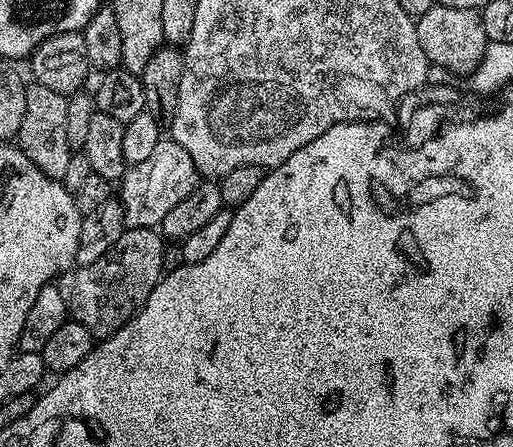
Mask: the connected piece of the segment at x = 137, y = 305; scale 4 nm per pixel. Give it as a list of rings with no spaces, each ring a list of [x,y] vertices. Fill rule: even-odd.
[[[126,228],[107,256],[90,265],[80,266],[72,274],[73,286],[67,289],[72,320],[83,323],[95,339],[107,338],[122,329],[144,307],[151,291],[160,283],[165,273],[165,247],[166,242],[156,228]]]

